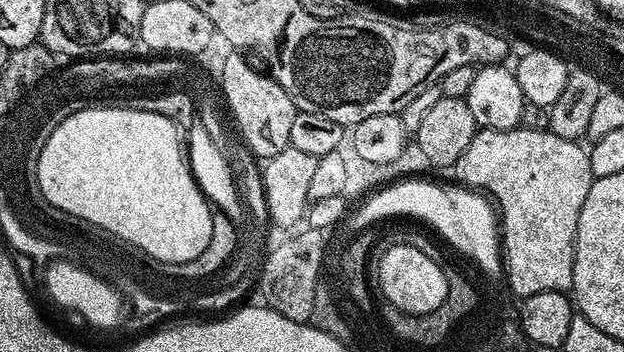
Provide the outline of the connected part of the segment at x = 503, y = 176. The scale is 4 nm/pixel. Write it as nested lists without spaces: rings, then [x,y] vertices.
[[[478,128],[471,143],[467,143],[467,151],[459,155],[455,166],[456,180],[471,190],[484,191],[495,202],[499,210],[499,238],[505,274],[512,292],[521,299],[539,292],[568,294],[573,288],[579,211],[583,211],[583,199],[587,199],[587,191],[591,191],[591,183],[595,180],[589,154],[584,144],[559,139],[559,135],[549,132],[548,128],[525,128],[507,131]]]

